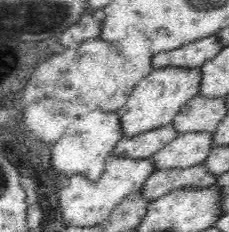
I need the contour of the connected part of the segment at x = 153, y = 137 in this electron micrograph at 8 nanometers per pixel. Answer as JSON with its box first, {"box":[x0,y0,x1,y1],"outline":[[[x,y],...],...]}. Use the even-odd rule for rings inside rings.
{"box":[113,125,179,157],"outline":[[[164,125],[133,137],[122,137],[113,154],[116,157],[152,157],[179,135],[174,125]]]}

